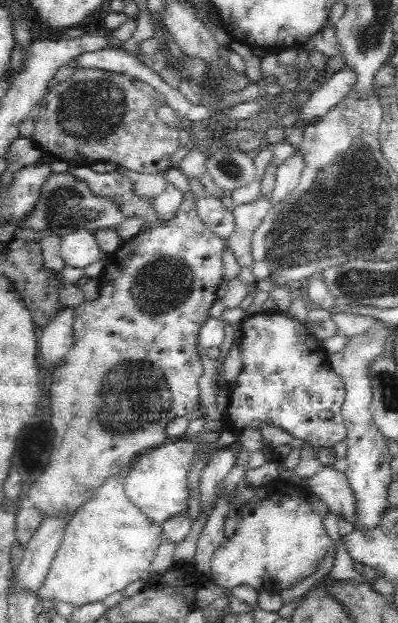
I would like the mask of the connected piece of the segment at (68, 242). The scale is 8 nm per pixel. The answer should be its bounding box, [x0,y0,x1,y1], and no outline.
[61,230,104,269]

